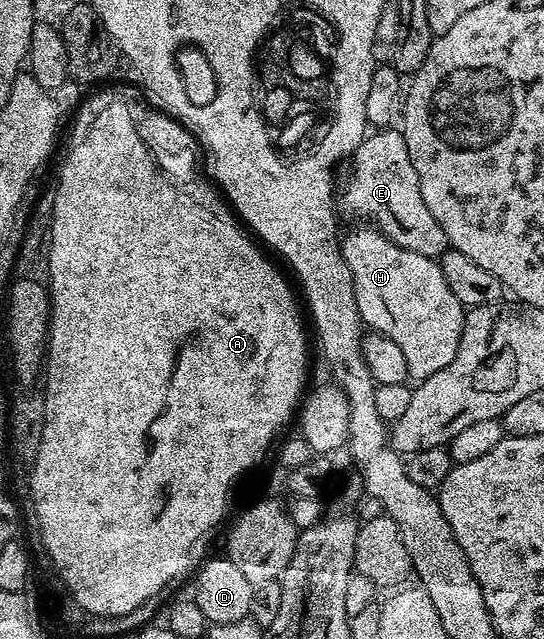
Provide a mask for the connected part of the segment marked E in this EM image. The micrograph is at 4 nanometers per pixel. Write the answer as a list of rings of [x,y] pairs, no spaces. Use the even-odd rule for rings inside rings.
[[[379,128],[368,133],[363,143],[355,149],[355,153],[349,159],[351,171],[347,179],[341,182],[341,206],[351,214],[356,214],[359,220],[371,220],[375,218],[374,225],[393,244],[405,248],[409,252],[423,254],[427,258],[438,258],[449,249],[449,243],[445,236],[445,228],[433,220],[433,215],[421,197],[421,184],[417,180],[417,168],[413,168],[413,160],[409,160],[409,148],[405,144],[402,133],[395,128]]]

